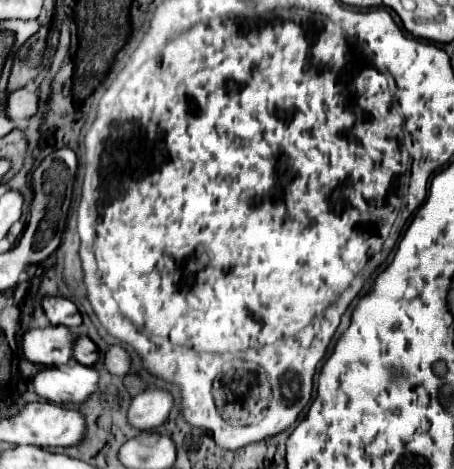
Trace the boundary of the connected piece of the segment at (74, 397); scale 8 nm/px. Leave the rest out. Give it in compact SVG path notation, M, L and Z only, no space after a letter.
M71 359L64 365L44 366L30 385L40 397L56 405L68 405L88 401L88 397L98 389L98 381L100 375L94 369Z

